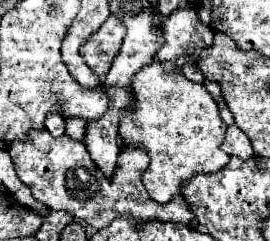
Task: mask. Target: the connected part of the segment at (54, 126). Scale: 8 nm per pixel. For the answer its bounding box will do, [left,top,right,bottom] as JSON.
[45,113,63,139]

